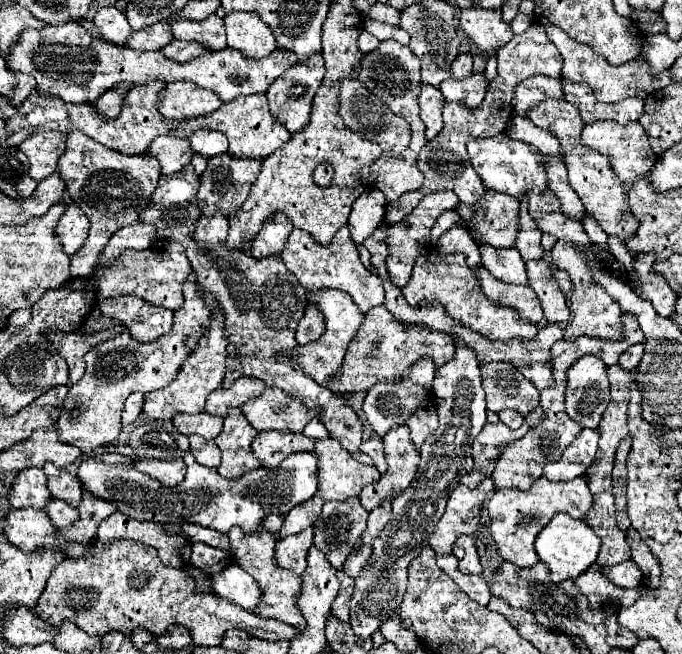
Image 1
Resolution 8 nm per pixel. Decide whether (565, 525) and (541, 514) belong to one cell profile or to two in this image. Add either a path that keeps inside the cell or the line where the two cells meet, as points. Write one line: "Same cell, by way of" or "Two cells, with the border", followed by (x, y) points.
Two cells, with the border (540, 561), (537, 552), (535, 552), (535, 538), (549, 524), (551, 518), (555, 517), (555, 514), (564, 512), (577, 520), (585, 519)

